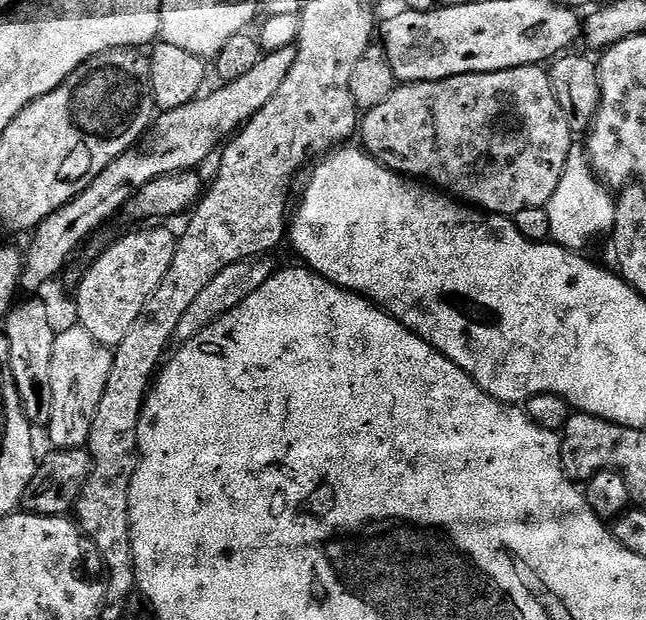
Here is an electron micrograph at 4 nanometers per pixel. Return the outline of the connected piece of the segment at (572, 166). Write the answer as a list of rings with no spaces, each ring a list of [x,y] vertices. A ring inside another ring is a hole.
[[[573,150],[568,156],[568,161],[564,167],[562,178],[558,182],[558,190],[550,198],[546,206],[549,214],[549,234],[553,244],[561,244],[569,252],[577,254],[585,251],[587,244],[592,244],[596,239],[607,237],[612,228],[616,225],[616,201],[613,193],[597,179],[595,173],[588,162],[588,157],[580,150]]]

